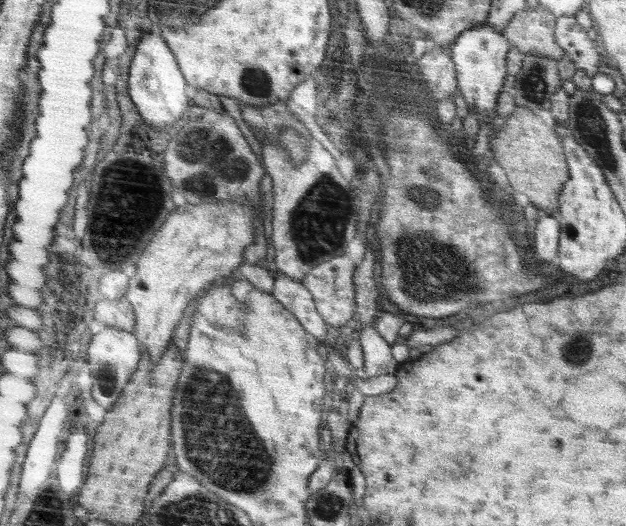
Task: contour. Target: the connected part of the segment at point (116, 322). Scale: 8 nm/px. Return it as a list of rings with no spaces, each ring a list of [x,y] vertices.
[[[100,297],[93,309],[98,314],[96,320],[106,322],[106,326],[114,326],[114,328],[120,328],[126,332],[133,332],[135,314],[133,306],[126,298],[110,300]]]

